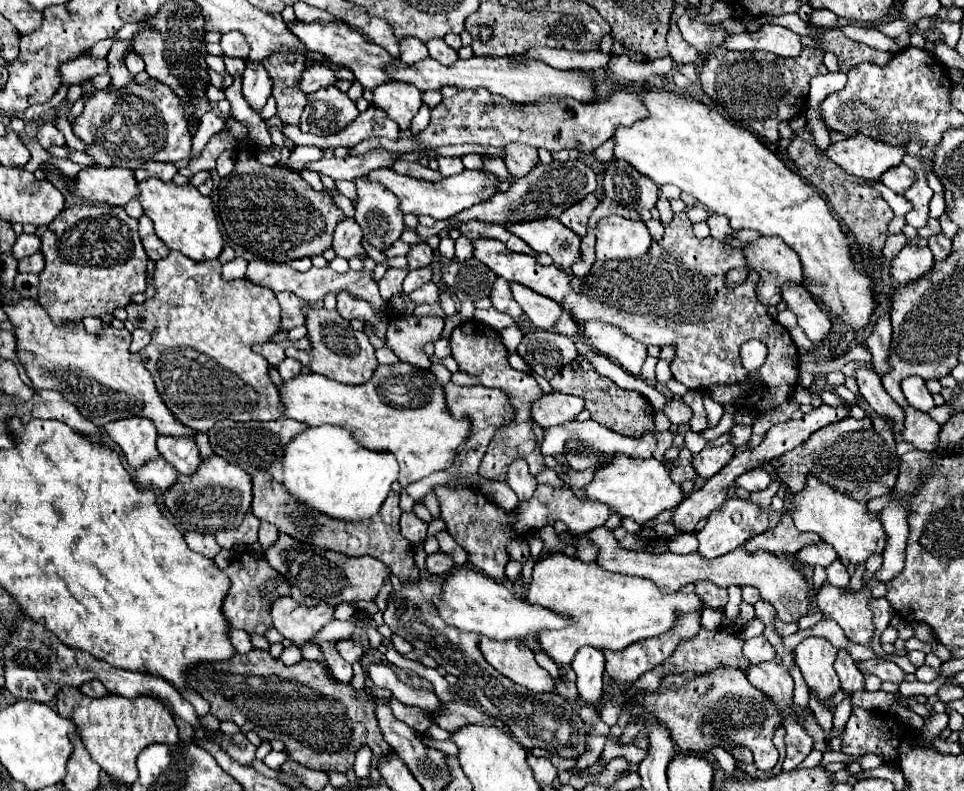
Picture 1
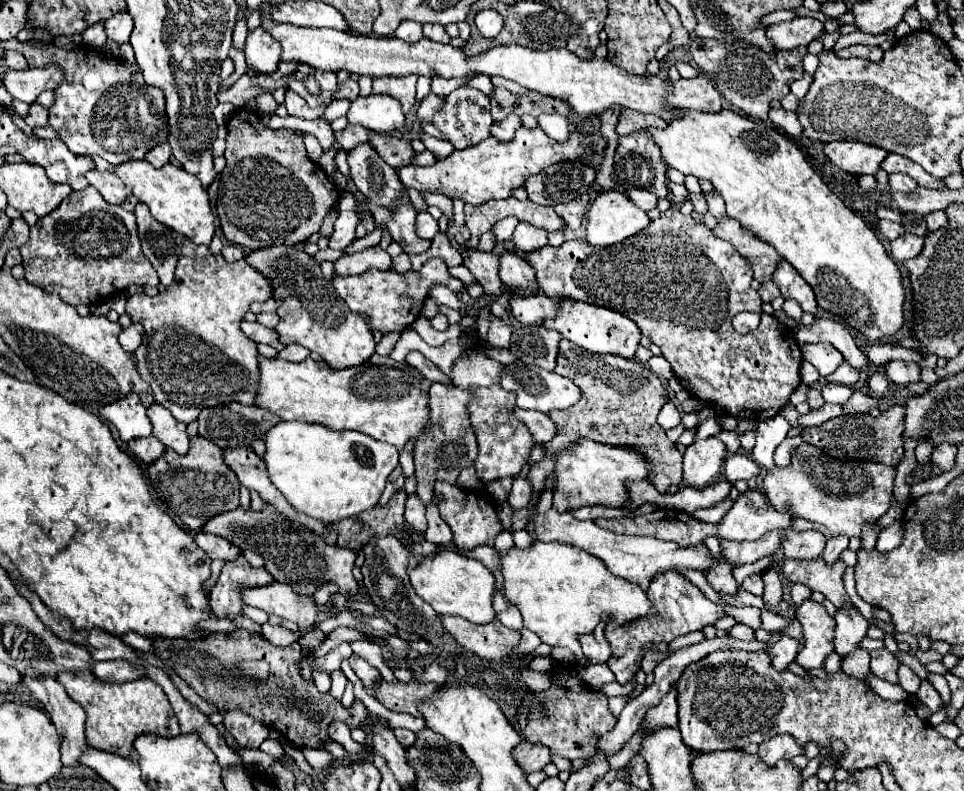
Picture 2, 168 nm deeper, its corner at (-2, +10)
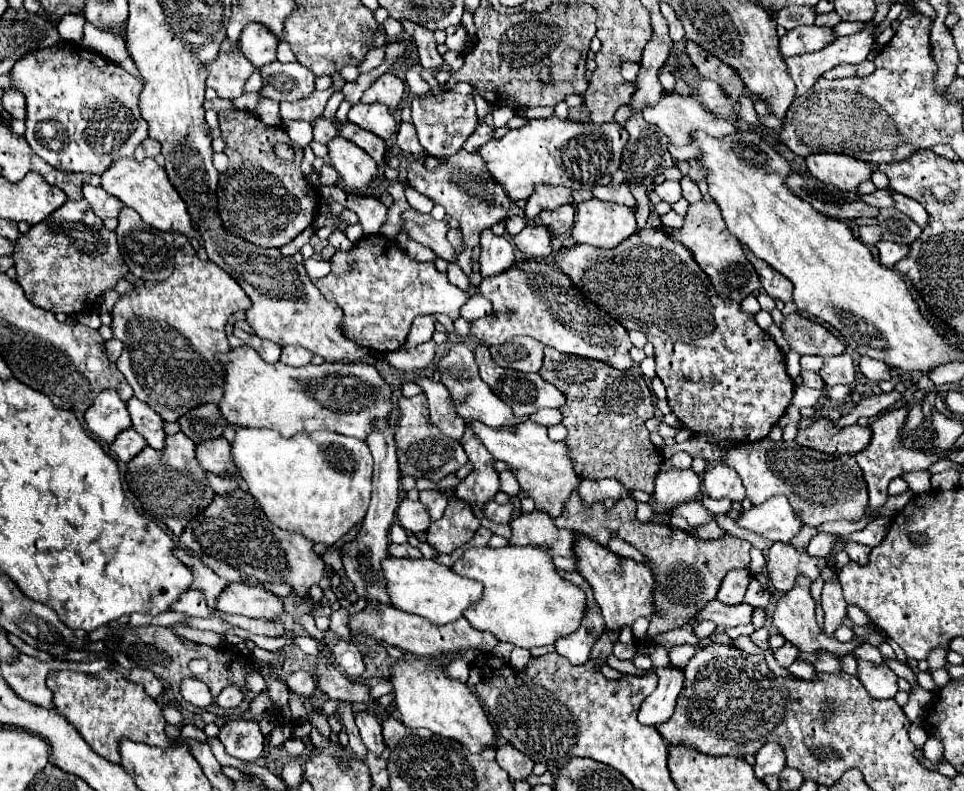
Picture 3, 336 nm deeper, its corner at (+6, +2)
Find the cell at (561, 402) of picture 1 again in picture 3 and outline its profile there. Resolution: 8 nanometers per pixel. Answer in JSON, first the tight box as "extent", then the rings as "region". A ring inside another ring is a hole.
{"extent":[474,345,566,417],"region":[[[476,345],[474,347],[474,359],[480,367],[480,377],[482,381],[486,381],[490,385],[490,389],[494,389],[494,393],[498,393],[498,397],[502,401],[506,401],[516,417],[528,417],[540,409],[560,409],[566,403],[564,393],[560,393],[554,385],[546,383],[538,373],[522,373],[522,371],[514,371],[514,369],[504,369],[500,365],[496,365],[490,357],[490,351],[486,345]]]}

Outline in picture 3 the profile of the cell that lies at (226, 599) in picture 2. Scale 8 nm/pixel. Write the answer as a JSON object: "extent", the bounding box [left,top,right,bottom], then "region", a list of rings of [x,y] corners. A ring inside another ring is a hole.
{"extent":[176,549,230,607],"region":[[[178,549],[176,555],[182,559],[182,563],[186,563],[186,565],[192,567],[192,575],[194,575],[192,589],[198,589],[198,591],[204,593],[204,597],[208,601],[208,607],[216,607],[218,595],[222,593],[222,589],[226,589],[226,585],[230,585],[230,581],[222,581],[222,577],[218,577],[216,573],[212,573],[208,567],[204,567],[200,563],[198,557],[190,555],[184,549]]]}

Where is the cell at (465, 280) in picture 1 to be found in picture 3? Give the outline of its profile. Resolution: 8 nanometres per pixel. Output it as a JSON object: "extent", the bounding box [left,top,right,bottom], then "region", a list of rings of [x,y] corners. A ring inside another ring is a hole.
{"extent":[320,187,388,237],"region":[[[320,187],[322,199],[334,199],[340,205],[344,205],[346,209],[354,211],[360,219],[360,225],[364,229],[366,237],[376,237],[380,235],[380,227],[388,217],[388,207],[376,199],[376,197],[364,197],[364,195],[354,195],[354,193],[346,193],[340,187]]]}

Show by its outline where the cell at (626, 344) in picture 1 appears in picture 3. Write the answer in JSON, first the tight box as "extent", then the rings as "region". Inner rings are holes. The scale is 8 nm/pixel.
{"extent":[470,263,634,369],"region":[[[514,263],[514,267],[508,271],[482,279],[480,293],[492,301],[498,317],[482,317],[472,321],[470,335],[488,347],[506,343],[514,335],[526,335],[562,353],[606,361],[606,365],[612,365],[614,369],[630,369],[634,365],[628,355],[632,347],[628,331],[608,313],[588,303],[584,297],[574,295],[572,281],[550,263]]]}

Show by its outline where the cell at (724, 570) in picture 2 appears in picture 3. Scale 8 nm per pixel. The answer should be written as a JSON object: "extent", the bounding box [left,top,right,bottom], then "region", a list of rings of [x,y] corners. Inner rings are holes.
{"extent":[716,569,750,605],"region":[[[746,569],[730,571],[724,577],[724,581],[722,581],[720,589],[718,589],[716,599],[722,601],[722,603],[726,603],[726,605],[738,605],[738,603],[742,603],[744,591],[748,587],[748,581],[750,581],[750,573]]]}

